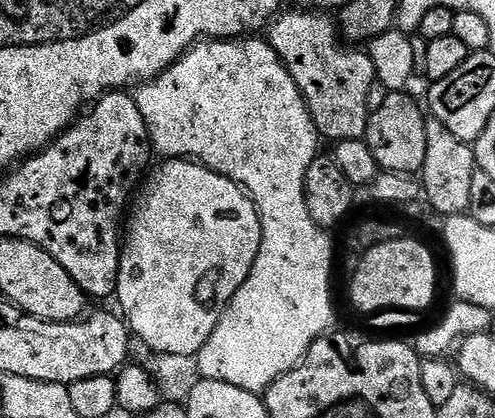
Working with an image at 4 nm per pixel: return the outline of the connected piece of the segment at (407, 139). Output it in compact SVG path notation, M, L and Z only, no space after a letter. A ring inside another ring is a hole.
M405 91L386 92L384 94L385 98L382 99L381 106L379 106L378 109L376 106L376 108L374 108L372 110L372 112L370 112L369 122L367 123L367 131L365 132L363 139L371 147L371 155L375 155L375 159L377 160L378 166L380 166L380 168L382 170L384 170L384 172L387 172L387 173L411 173L411 174L417 175L417 174L420 174L421 168L423 167L423 163L427 159L427 133L426 133L426 127L425 127L427 117L426 117L426 114L423 112L423 109L422 109L423 114L421 114L421 109L419 106L417 106L416 99L413 97L408 97L407 94L408 94L408 92L405 92Z

